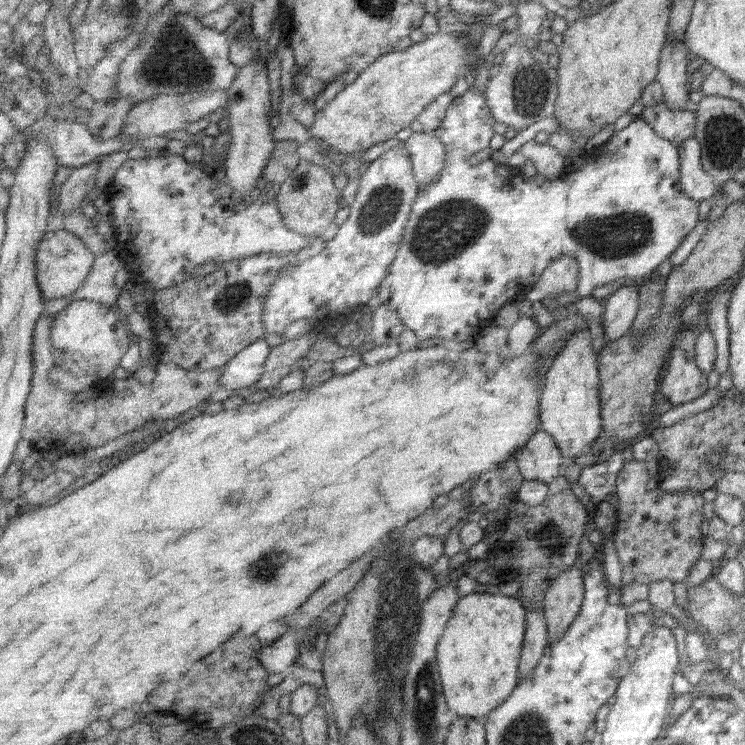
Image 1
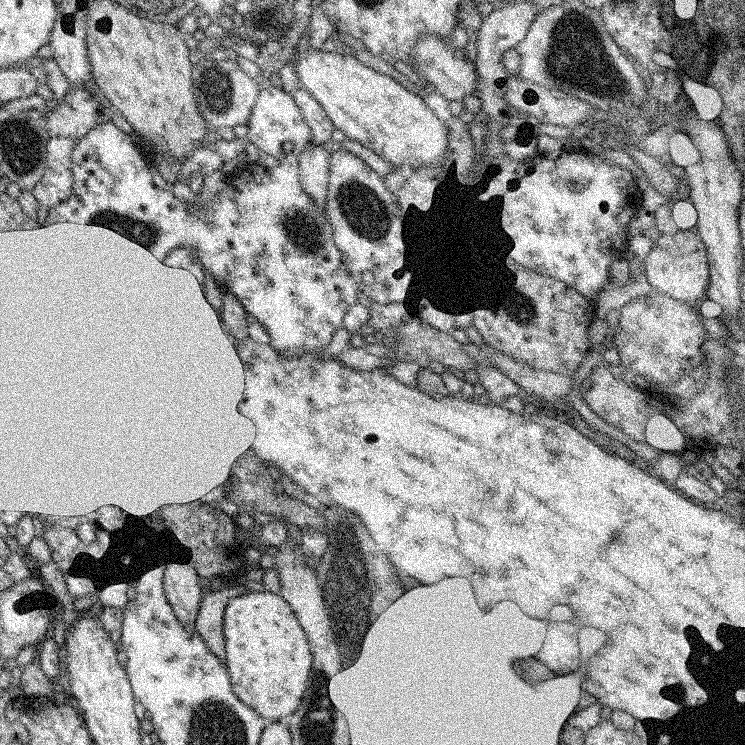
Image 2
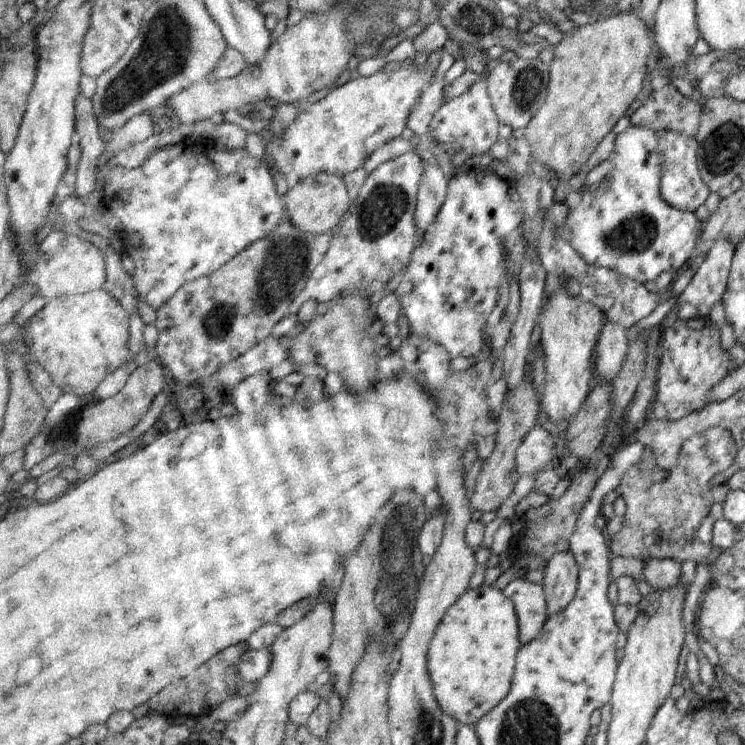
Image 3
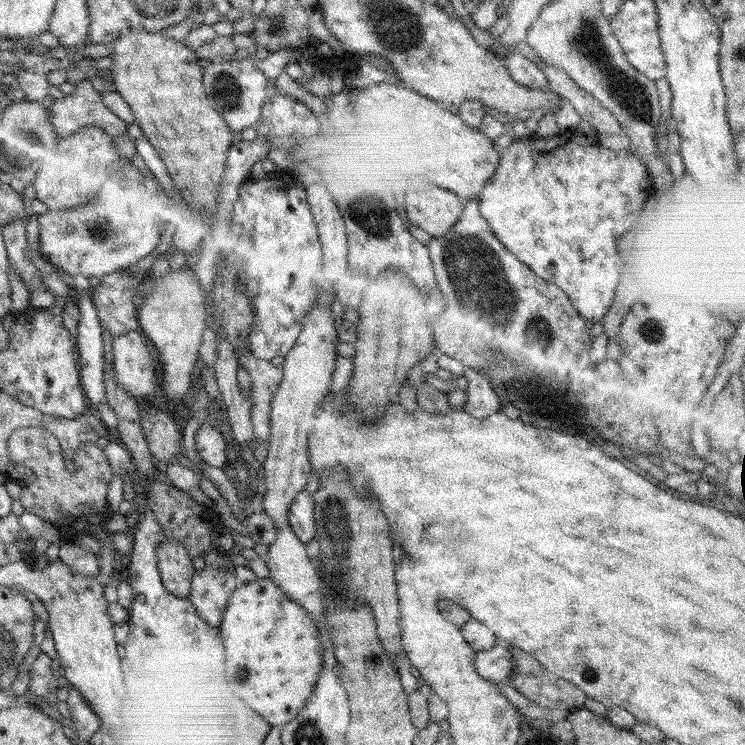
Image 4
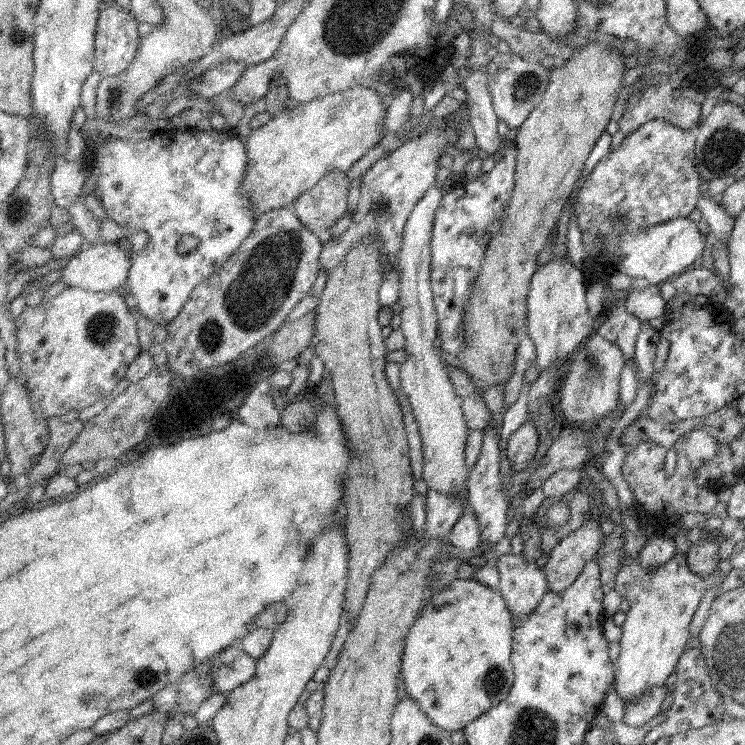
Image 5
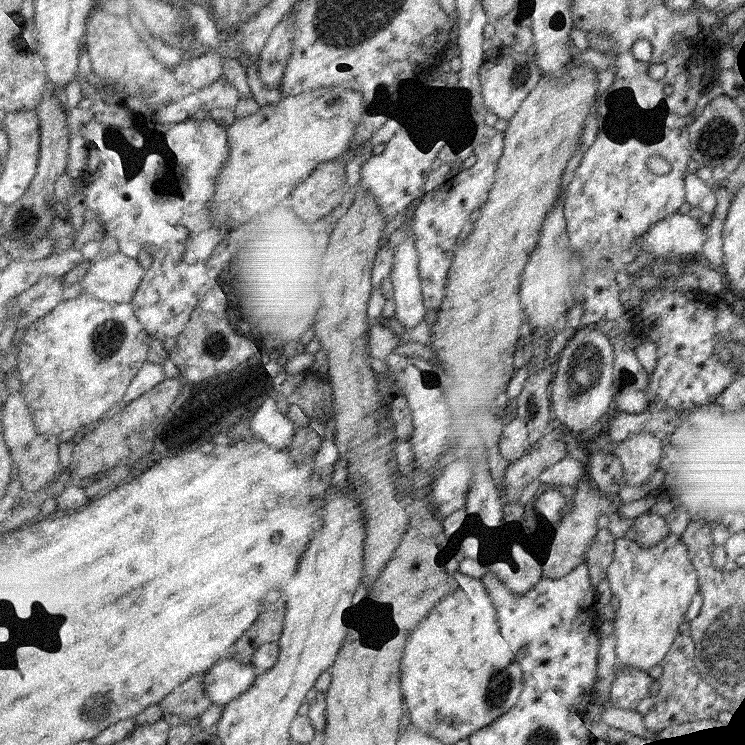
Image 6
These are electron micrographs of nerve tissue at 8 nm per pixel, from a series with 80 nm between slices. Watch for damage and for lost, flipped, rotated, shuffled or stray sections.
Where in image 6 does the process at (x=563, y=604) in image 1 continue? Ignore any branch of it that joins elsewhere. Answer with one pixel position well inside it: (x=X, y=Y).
(x=566, y=549)

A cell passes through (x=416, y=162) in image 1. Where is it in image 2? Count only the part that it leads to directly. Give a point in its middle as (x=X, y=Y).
(x=312, y=164)

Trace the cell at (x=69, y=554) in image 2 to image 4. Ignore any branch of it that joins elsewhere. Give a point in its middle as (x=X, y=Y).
(x=77, y=499)

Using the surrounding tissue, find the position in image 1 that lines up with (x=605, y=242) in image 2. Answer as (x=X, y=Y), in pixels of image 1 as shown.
(x=139, y=242)

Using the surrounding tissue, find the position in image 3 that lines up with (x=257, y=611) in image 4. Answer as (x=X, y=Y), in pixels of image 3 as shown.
(x=479, y=614)

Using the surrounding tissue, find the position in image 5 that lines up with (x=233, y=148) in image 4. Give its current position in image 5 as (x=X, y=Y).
(x=519, y=145)

